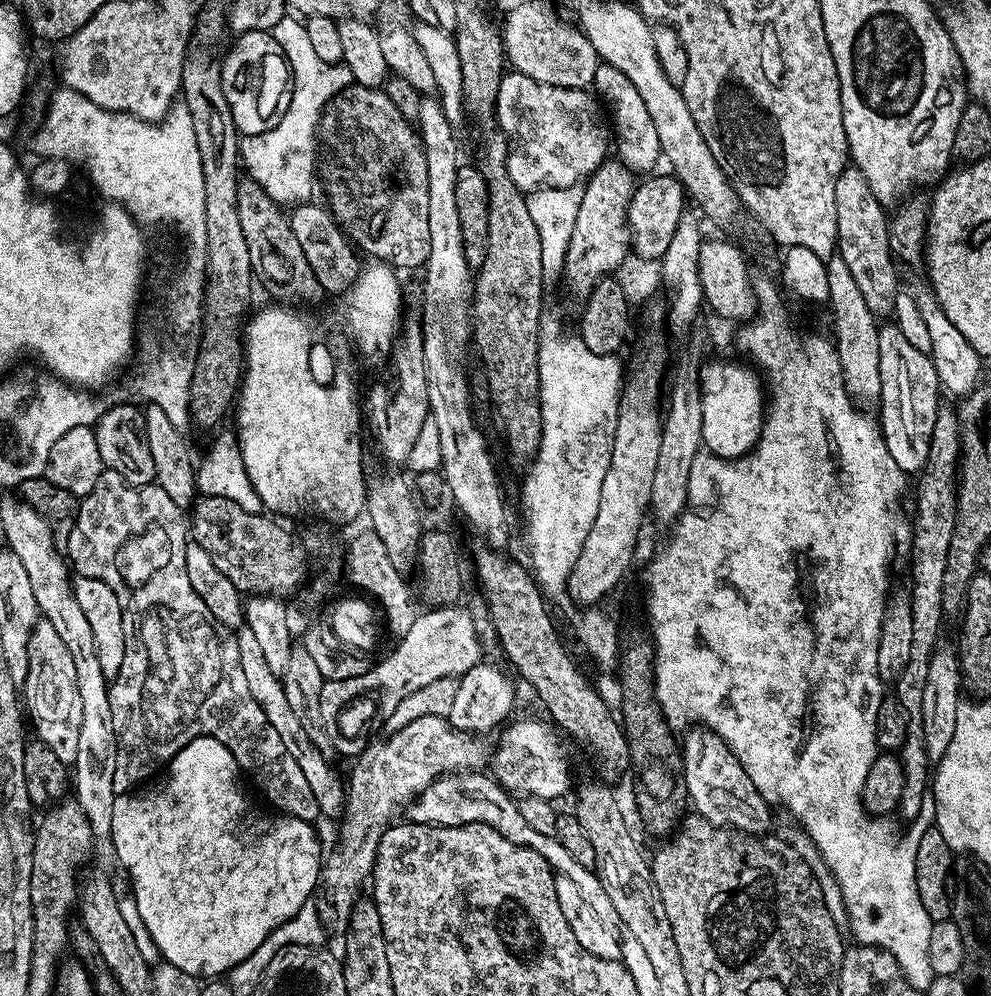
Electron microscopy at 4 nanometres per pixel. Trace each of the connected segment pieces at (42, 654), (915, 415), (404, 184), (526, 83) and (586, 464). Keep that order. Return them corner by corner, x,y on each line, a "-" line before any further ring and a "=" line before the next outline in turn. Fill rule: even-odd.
43,618
37,620
30,634
30,662
28,673
22,685
22,704
26,709
27,719
36,727
35,735
66,765
75,765
78,758
78,730
82,730
82,698
78,694
78,674
74,670
74,658
70,658
70,649
66,642
58,638
58,630
50,626
=
888,322
888,325
883,325
880,328
878,334
878,374
880,375
878,427
880,435
886,442
886,450
890,454
890,458
894,458
896,465
906,474
919,473
928,463
930,438
934,434
934,422
938,415
936,407
940,404
939,398
936,397
938,381
932,357
929,353
918,350
915,346
910,346
910,342
906,342
902,330
898,330
895,323
=
353,82
324,108
320,125
316,127
316,138
322,149
318,160
318,180
324,183
330,211
349,241
361,253
369,252
373,261
383,262
393,269
423,269
430,254
429,186
426,154
413,121
406,119
398,106
390,102
383,87
=
510,70
505,73
503,79
500,80
498,98
496,99
496,114
497,125
504,133
505,139
509,145
508,156
508,176
512,181
519,186
523,192
535,191
537,188
573,188
579,185
584,179
587,179
596,171
598,165
602,164
607,157
606,150
610,148
610,130
600,124
600,108
596,102
597,97
587,89
568,89
562,87
554,87
552,85
545,85
536,80
524,75
524,73
=
545,315
540,321
540,334
538,337
540,349
538,350
538,370
540,375
540,405
542,406
542,434
540,435
540,449
536,452
530,467
527,469
528,477
524,480
524,516
528,519
528,540
532,543
532,564
535,579
541,589
565,587
572,567
582,552
585,533
594,525
594,518
598,513
598,502
601,497
602,482
606,477
607,467
611,462
612,440
615,438
616,419
619,416
619,402
622,383
625,381
626,372
620,369
614,358
594,354
594,350
586,350
586,342
580,340
579,335
564,332
560,320
556,316

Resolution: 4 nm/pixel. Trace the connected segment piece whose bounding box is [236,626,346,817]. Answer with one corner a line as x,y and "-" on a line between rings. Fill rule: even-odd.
247,626
241,627
236,641
238,642
238,658
242,666
242,674
246,674
246,686
250,686
250,694
254,694
254,702
258,702
258,706
262,706
270,726
274,726
274,730
278,730
282,742
286,742
286,750
290,750
294,762
298,762
302,774
306,774
306,782
310,782
310,791
314,794
314,798
318,798
321,813
325,817
336,815
339,817
342,805
346,800
346,792
342,787
342,780
336,777
335,770
328,765
329,757
323,756
314,746
314,742
310,742
302,722
298,722
294,710
290,710
290,702
286,702
284,681
281,677
273,674
270,666
266,666
266,657
262,654
260,644
254,639
252,631

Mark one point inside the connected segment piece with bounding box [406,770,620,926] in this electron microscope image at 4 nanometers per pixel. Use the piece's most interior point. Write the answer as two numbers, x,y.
469,797

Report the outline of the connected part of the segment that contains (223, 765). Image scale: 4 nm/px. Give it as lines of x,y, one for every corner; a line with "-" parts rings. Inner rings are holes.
199,736
186,742
186,746
182,746
182,750
178,750
178,754
174,754
168,761
167,771
168,777
161,784
154,785
153,788
144,786
139,790
117,795
114,802
114,818
112,819
112,841
114,842
116,859
119,867
124,867
128,871
129,878
132,879
132,896
136,899
136,912
140,915
140,920
144,923
149,938
156,943
157,950
164,955
161,957
167,963
178,966
178,970
186,970
191,976
220,978
238,966
244,959
250,958
272,931
276,930
278,926
282,926
287,920
294,919
303,904
313,899
320,882
322,867
320,840
316,837
315,830
312,829
315,827
309,821
300,820
296,816
283,814
263,816
262,813
255,812
252,809
251,798
244,793
244,788
240,785
240,779
242,779
240,761
222,742
218,742
218,738

